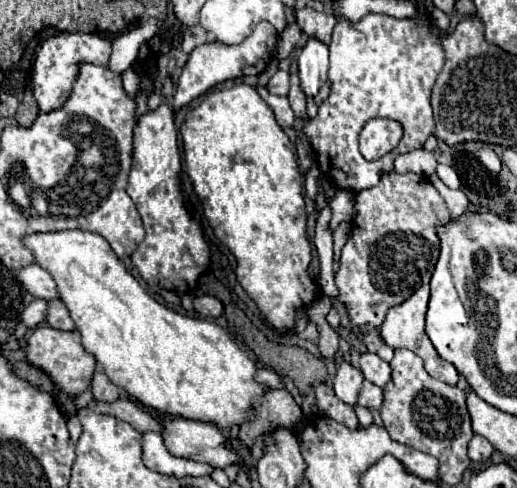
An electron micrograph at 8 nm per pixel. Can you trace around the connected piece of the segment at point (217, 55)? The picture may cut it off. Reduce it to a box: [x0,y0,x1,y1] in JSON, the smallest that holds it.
[173,22,279,110]

